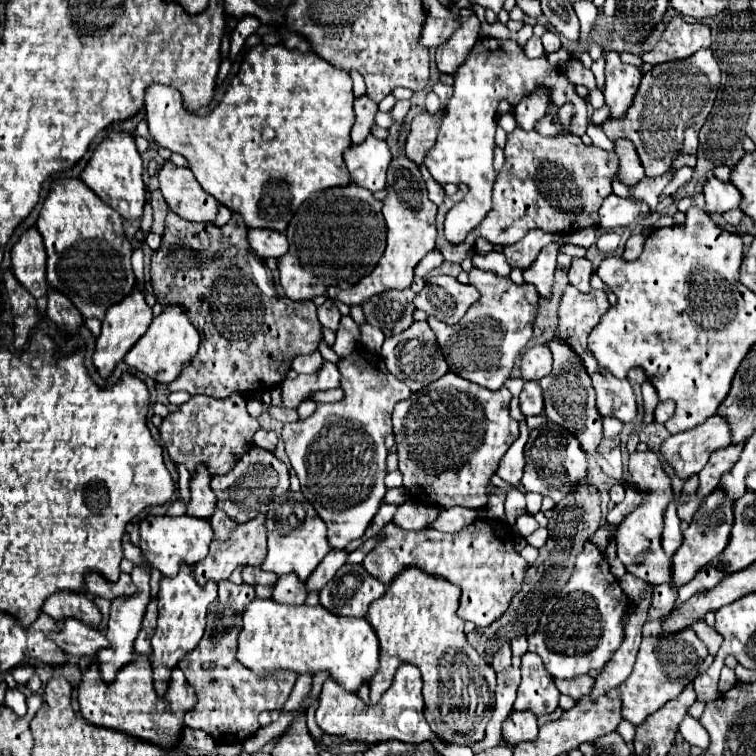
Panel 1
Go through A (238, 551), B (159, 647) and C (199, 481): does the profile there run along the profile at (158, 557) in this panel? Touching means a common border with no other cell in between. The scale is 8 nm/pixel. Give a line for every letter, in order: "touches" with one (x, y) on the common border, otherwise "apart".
A: touches (208, 545)
B: touches (178, 571)
C: touches (197, 517)

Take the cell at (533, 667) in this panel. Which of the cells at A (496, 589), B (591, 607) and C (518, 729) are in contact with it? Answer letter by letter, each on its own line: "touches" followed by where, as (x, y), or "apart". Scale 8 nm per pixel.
A: apart
B: touches (542, 663)
C: touches (529, 711)

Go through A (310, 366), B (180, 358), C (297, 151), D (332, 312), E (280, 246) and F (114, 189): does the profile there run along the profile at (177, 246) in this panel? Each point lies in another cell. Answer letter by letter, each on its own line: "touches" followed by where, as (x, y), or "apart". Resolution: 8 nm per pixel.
A: touches (302, 354)
B: touches (194, 328)
C: touches (242, 218)
D: touches (318, 318)
E: touches (251, 248)
F: apart

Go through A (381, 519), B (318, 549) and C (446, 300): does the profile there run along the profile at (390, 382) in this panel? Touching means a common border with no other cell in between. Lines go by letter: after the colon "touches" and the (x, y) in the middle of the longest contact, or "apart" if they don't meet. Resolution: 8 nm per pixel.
A: touches (370, 521)
B: touches (319, 517)
C: apart

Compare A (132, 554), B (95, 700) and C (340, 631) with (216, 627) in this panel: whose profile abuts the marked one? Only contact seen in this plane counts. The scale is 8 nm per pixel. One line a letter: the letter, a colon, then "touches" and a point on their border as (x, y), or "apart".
A: apart
B: touches (194, 705)
C: touches (246, 666)

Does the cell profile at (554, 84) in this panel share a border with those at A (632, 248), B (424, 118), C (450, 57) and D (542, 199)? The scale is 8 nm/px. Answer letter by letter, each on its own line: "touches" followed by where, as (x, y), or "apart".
A: apart
B: touches (435, 138)
C: touches (467, 56)
D: touches (477, 226)

